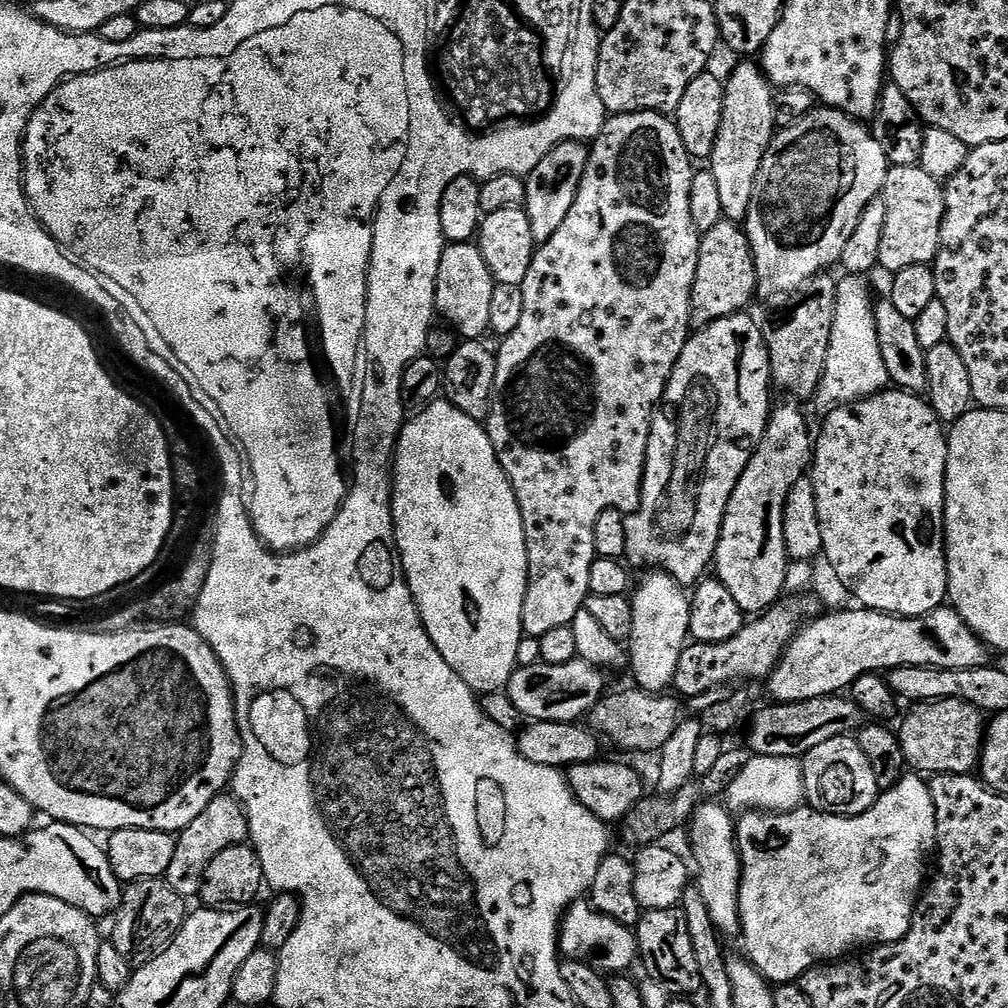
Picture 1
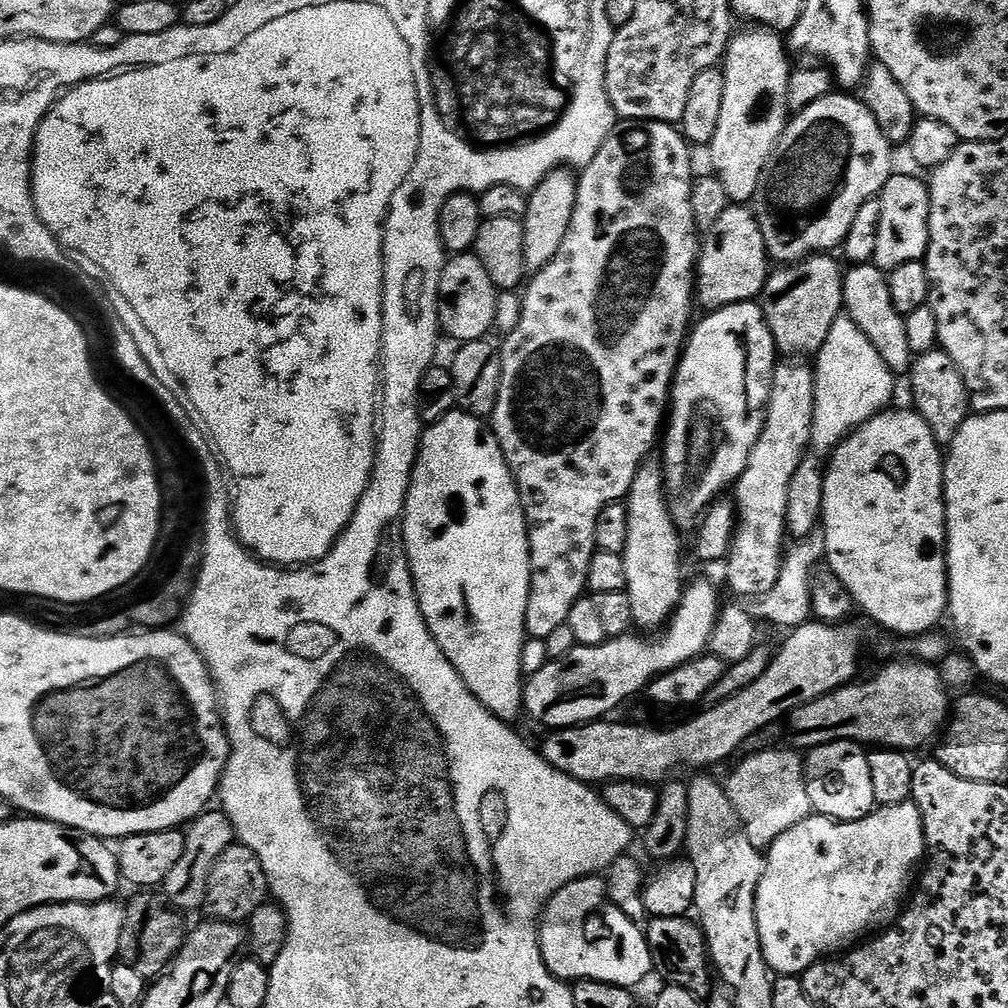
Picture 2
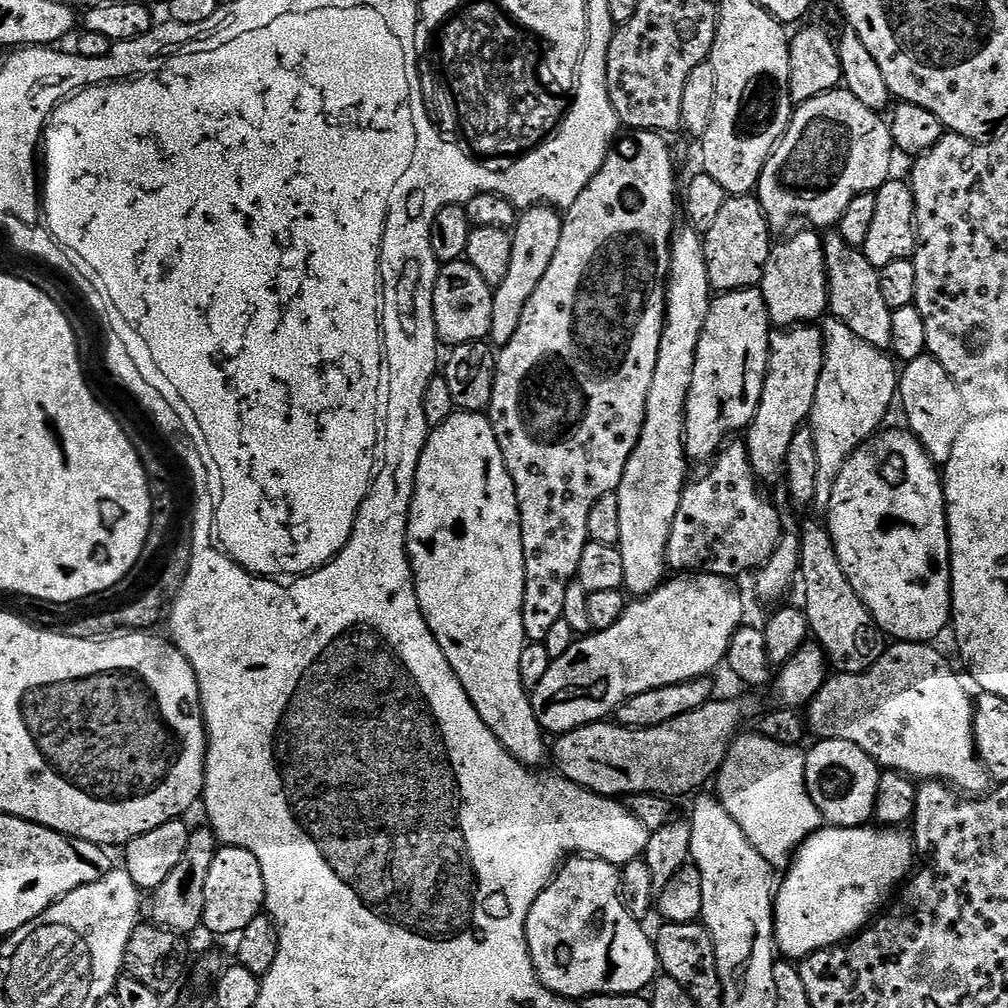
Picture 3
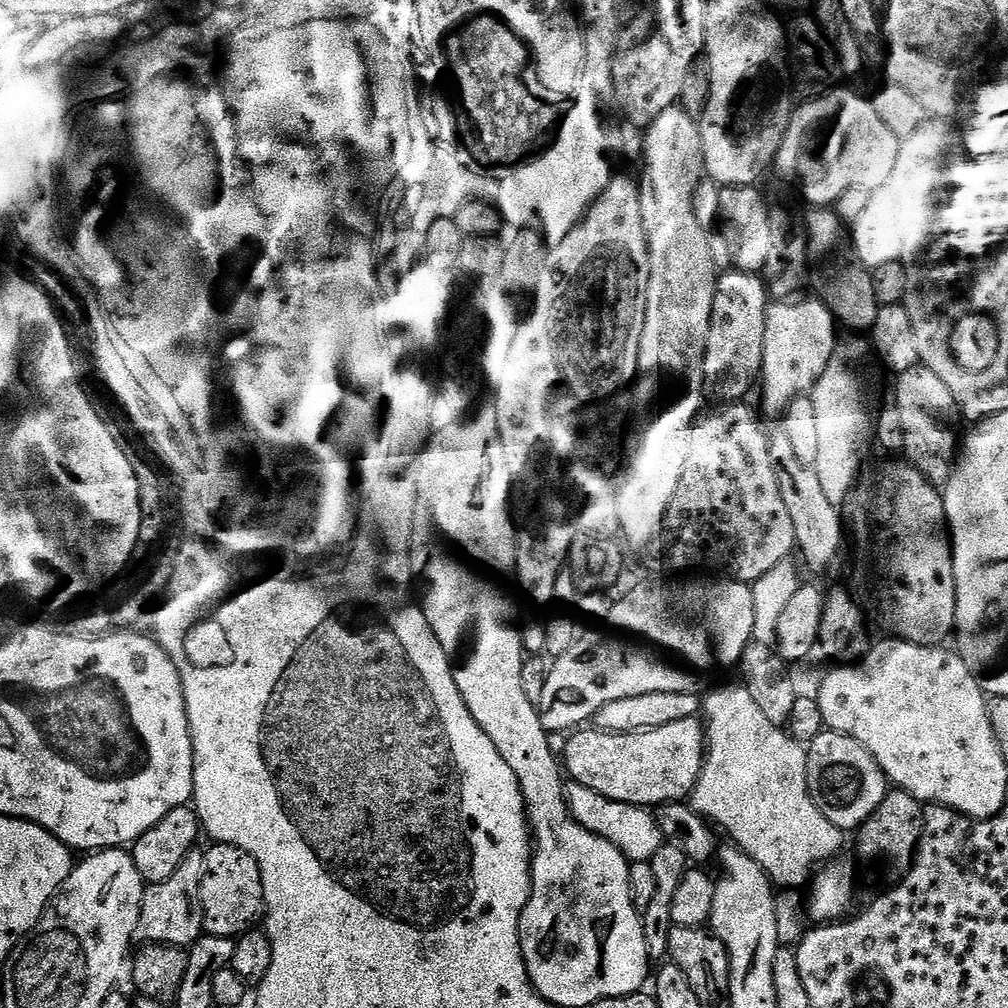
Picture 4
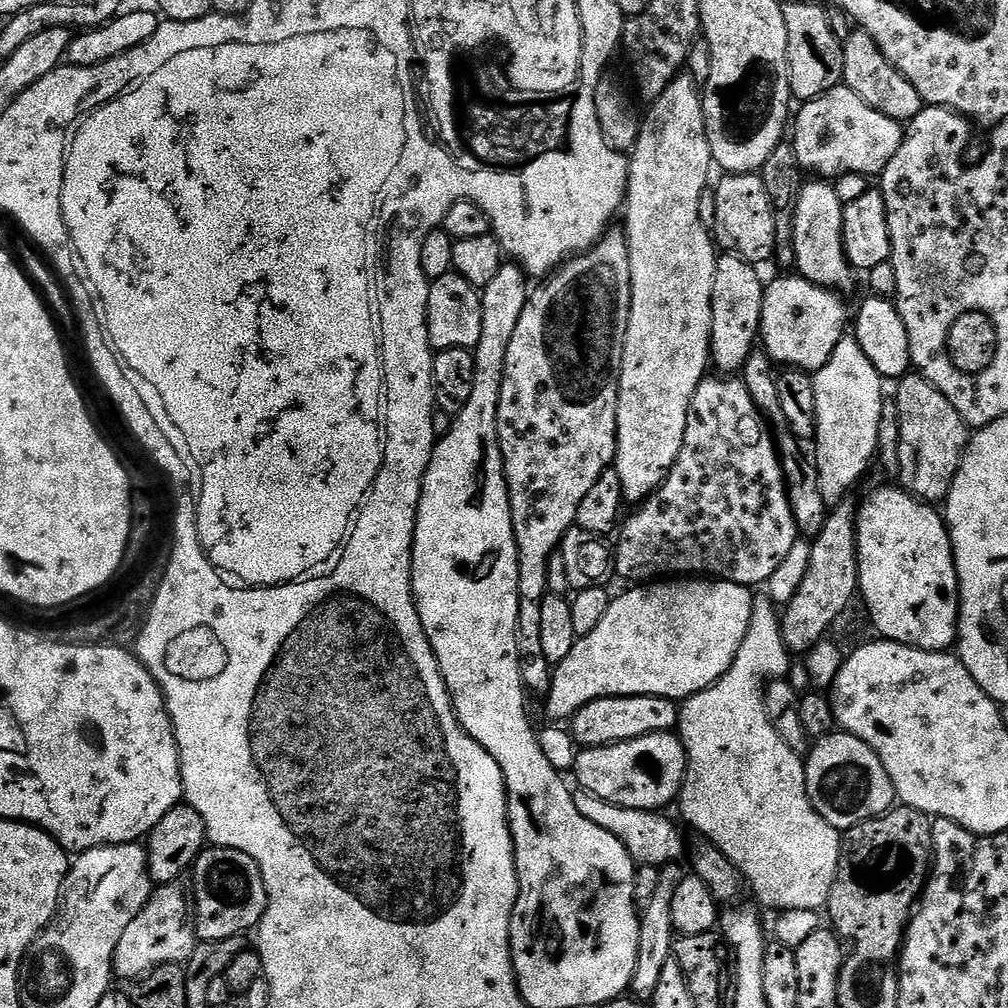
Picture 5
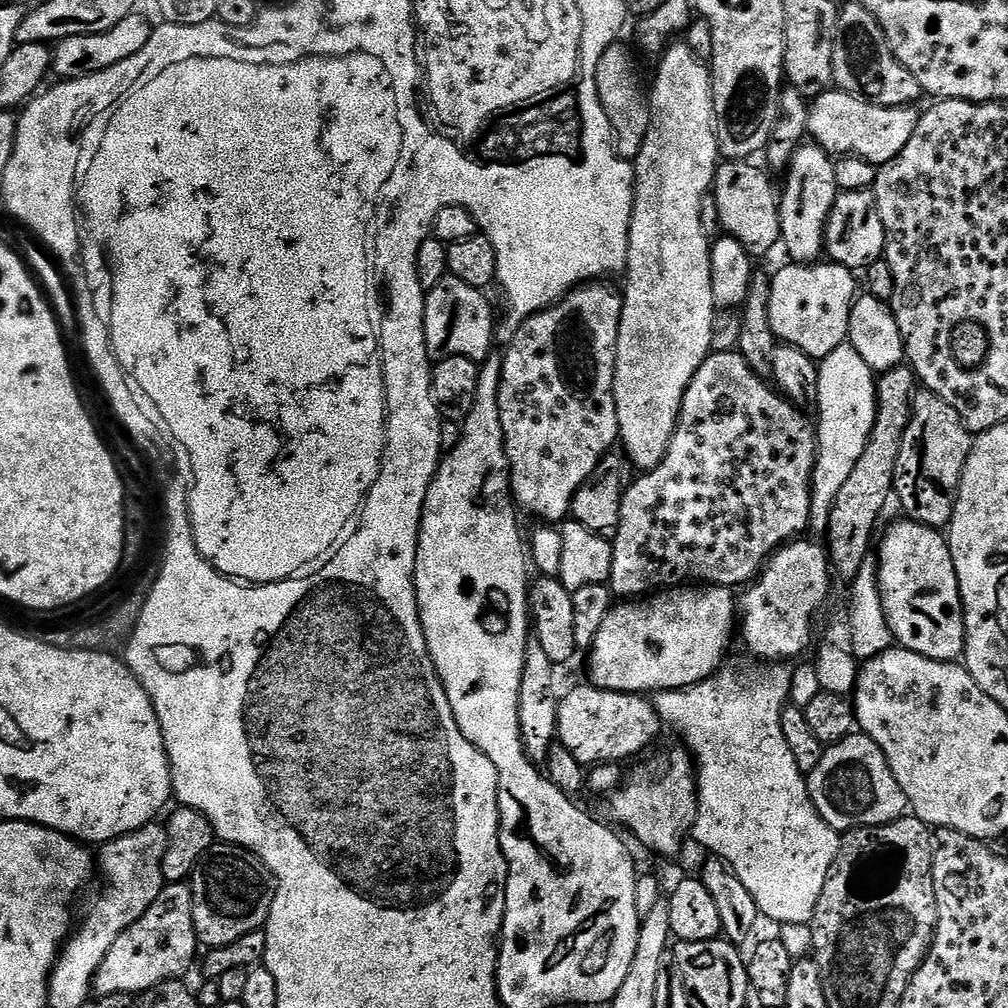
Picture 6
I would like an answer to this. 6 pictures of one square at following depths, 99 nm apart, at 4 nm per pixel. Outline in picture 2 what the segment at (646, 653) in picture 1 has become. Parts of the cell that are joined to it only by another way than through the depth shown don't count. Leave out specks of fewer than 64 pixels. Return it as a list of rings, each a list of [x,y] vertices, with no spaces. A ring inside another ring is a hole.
[[[659,459],[645,460],[638,474],[634,474],[634,482],[626,497],[626,507],[628,533],[623,557],[632,623],[637,629],[659,629],[667,625],[682,595],[680,534],[668,514],[668,504],[664,500],[664,470]]]

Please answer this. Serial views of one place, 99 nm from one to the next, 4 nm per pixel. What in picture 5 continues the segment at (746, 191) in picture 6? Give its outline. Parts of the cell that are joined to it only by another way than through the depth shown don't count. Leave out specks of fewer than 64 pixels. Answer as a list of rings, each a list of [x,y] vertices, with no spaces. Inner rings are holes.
[[[737,172],[721,177],[714,184],[716,220],[710,225],[715,243],[725,253],[740,256],[757,266],[763,265],[763,260],[771,261],[776,250],[777,211],[772,207],[770,194],[766,194],[766,182],[755,172]]]

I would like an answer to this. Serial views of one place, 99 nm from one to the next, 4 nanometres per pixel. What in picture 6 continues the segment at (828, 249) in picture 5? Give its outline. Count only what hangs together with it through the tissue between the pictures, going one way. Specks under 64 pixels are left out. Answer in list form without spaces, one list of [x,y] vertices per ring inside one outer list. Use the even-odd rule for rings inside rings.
[[[808,142],[792,155],[786,165],[788,181],[784,184],[784,192],[779,193],[780,206],[780,238],[782,248],[788,251],[787,259],[794,264],[815,264],[821,259],[824,247],[824,227],[828,225],[828,215],[838,195],[836,187],[836,166],[833,157],[820,148],[815,142]]]

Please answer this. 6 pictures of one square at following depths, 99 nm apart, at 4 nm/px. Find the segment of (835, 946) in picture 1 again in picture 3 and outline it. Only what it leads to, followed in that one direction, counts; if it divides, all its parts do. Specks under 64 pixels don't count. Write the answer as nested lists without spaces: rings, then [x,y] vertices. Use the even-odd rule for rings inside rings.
[[[896,826],[821,827],[796,849],[786,872],[788,877],[785,880],[783,877],[776,889],[777,949],[785,957],[799,962],[820,948],[839,946],[863,932],[873,919],[872,911],[909,879],[917,856],[913,837]]]

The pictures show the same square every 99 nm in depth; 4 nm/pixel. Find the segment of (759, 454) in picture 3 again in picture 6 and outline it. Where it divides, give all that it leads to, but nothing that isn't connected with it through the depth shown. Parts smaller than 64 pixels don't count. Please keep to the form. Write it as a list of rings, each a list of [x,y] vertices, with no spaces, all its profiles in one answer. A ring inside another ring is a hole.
[[[817,262],[815,264],[785,263],[785,268],[776,272],[776,277],[771,277],[770,283],[770,326],[774,330],[777,341],[793,344],[802,354],[809,356],[817,362],[824,360],[831,352],[838,350],[838,346],[845,343],[848,338],[850,326],[850,310],[852,302],[858,295],[853,269],[831,262]]]

